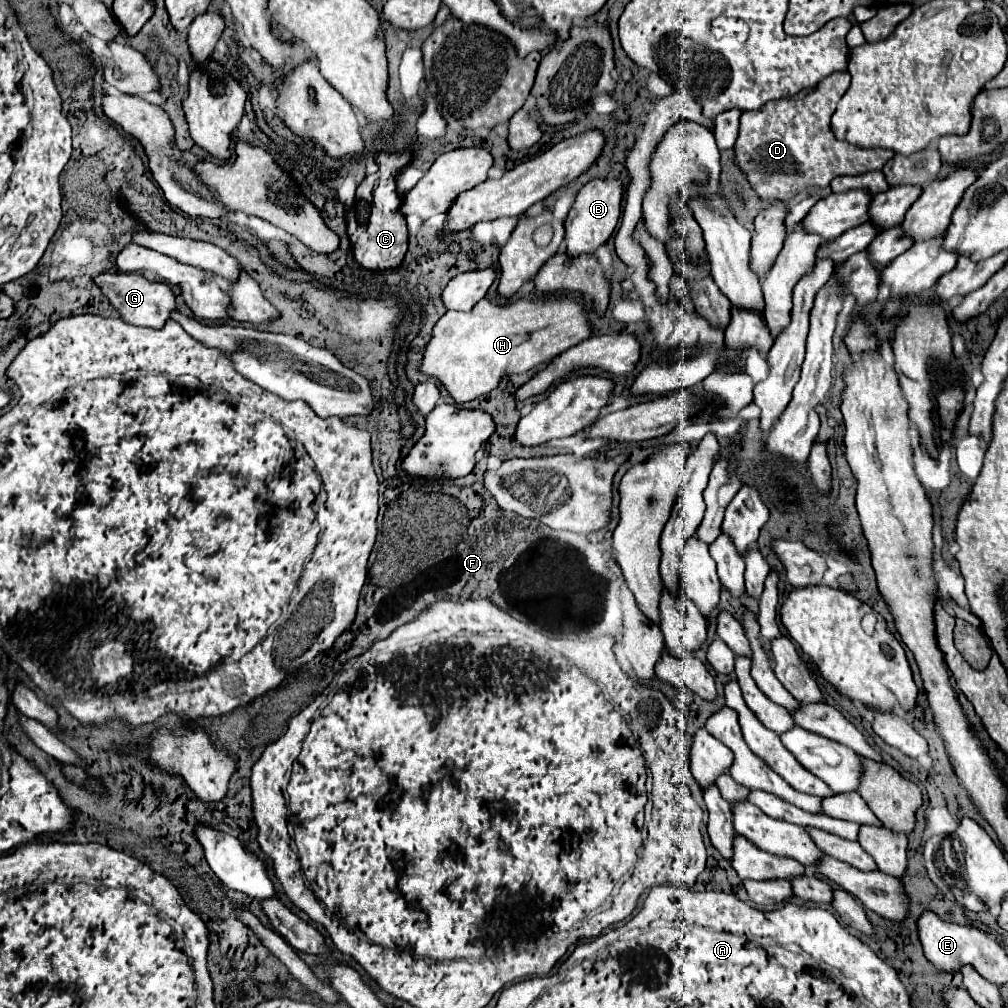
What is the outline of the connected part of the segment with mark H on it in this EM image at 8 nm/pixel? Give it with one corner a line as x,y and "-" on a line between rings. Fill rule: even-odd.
575,295
539,301
523,299
503,307
495,305
495,317
491,303
483,299
469,313
447,311
435,323
433,335
423,349
419,371
443,383
449,397
461,405
491,393
509,375
527,373
551,361
589,335
587,313

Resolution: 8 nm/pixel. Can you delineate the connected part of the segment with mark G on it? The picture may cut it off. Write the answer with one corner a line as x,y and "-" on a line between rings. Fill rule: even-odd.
101,273
93,281
109,299
111,307
119,313
119,317
131,325
159,329
169,319
169,313
175,309
175,295
171,293
169,285
159,281
151,283
141,273

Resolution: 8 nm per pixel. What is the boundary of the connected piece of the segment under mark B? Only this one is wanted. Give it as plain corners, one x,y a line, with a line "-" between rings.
593,179
577,193
573,207
569,209
569,215
565,219
565,253
569,257
591,255
597,247
607,243
621,215
621,197
623,191
617,179

